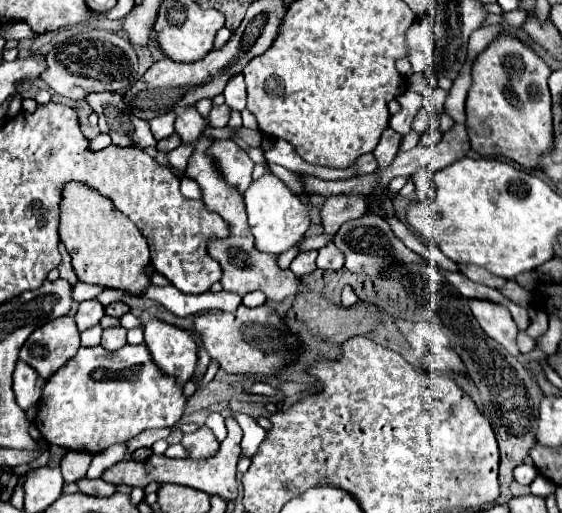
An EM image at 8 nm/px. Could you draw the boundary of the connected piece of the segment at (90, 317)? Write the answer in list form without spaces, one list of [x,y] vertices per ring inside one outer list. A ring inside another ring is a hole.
[[[97,299],[81,301],[81,303],[79,303],[79,311],[77,311],[77,315],[75,315],[75,321],[77,321],[79,331],[85,331],[87,327],[97,325],[103,315],[105,315],[103,305],[101,305]]]

